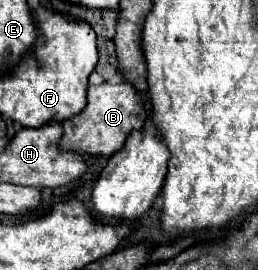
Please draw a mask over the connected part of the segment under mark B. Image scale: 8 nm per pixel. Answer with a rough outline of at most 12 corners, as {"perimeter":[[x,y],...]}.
{"perimeter":[[131,82],[89,86],[61,150],[113,156],[147,122]]}

